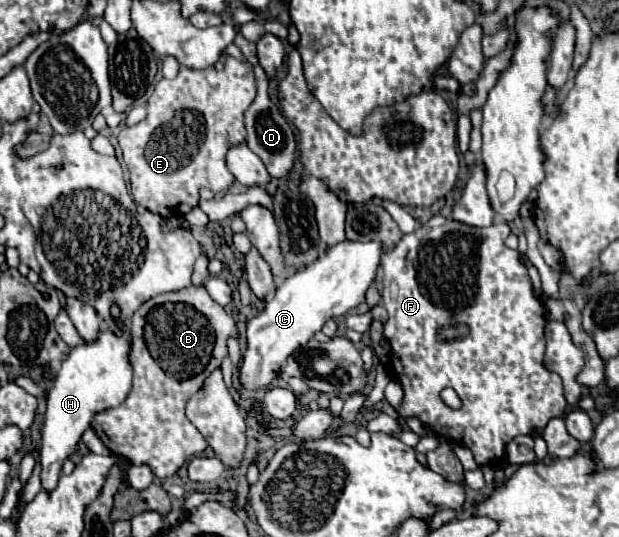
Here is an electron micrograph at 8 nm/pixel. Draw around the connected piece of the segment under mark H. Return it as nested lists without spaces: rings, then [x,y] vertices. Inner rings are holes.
[[[128,324],[122,326],[122,336],[116,336],[112,330],[102,330],[98,340],[92,344],[82,344],[70,350],[68,358],[62,362],[56,378],[54,378],[54,386],[48,390],[48,410],[44,414],[44,424],[42,424],[42,432],[40,432],[40,446],[38,446],[38,460],[42,466],[40,472],[40,480],[42,480],[42,488],[46,492],[54,490],[54,486],[58,484],[60,478],[60,470],[64,460],[68,460],[76,450],[78,450],[78,442],[82,438],[82,434],[90,428],[92,418],[106,410],[106,408],[114,408],[120,406],[132,386],[132,366],[128,362],[128,350],[130,350],[130,328]]]

